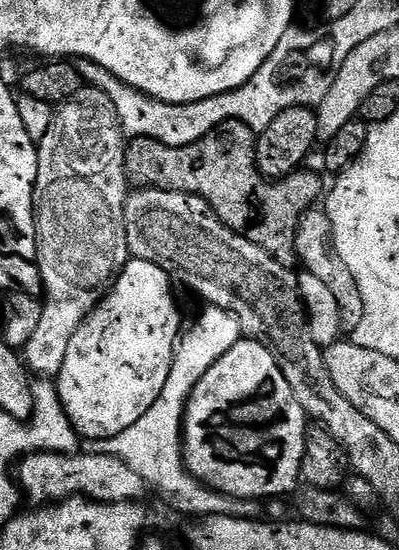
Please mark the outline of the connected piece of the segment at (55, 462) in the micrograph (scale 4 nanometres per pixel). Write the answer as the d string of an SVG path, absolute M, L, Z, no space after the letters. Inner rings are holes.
M82 451L77 455L68 453L27 453L25 457L17 462L16 481L25 496L27 493L32 500L38 501L34 503L61 503L67 499L77 497L107 505L114 505L118 501L138 503L143 500L141 497L148 493L146 481L140 479L140 475L136 475L136 471L132 471L132 467L128 467L128 463L124 463L115 457L96 455L89 451Z

